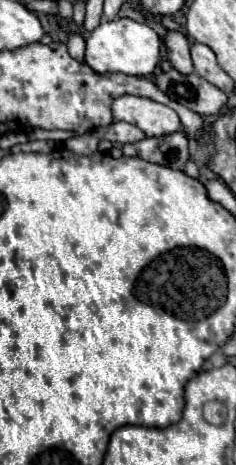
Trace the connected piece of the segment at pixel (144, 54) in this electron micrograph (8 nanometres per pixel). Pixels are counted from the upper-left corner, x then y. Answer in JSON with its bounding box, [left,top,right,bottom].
[84,18,160,76]

